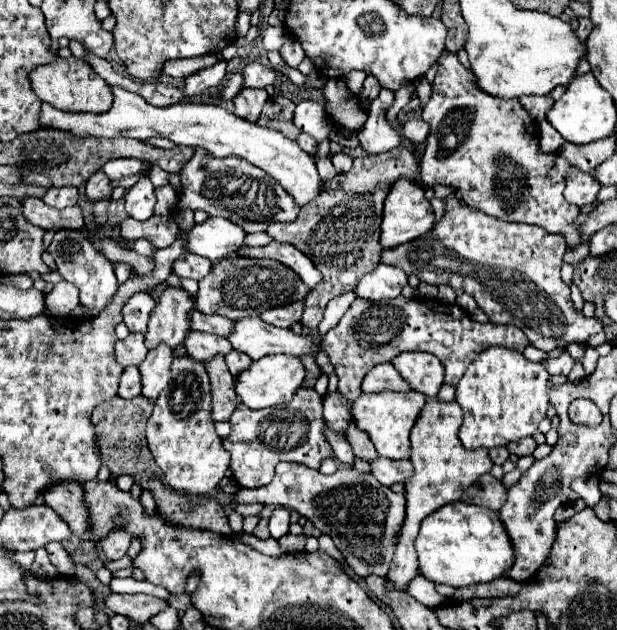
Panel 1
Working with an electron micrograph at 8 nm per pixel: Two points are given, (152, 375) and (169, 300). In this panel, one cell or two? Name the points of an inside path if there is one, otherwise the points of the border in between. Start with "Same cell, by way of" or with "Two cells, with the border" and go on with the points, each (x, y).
Two cells, with the border (148, 349), (156, 348), (160, 343), (165, 343), (167, 344), (167, 346), (170, 346), (176, 352)

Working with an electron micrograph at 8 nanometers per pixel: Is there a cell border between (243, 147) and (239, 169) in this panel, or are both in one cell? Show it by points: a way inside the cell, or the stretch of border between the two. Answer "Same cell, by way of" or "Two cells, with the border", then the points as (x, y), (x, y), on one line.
Two cells, with the border (193, 148), (204, 148), (217, 158), (236, 156), (245, 159), (253, 164), (253, 166), (258, 166), (269, 176), (272, 176), (288, 193)

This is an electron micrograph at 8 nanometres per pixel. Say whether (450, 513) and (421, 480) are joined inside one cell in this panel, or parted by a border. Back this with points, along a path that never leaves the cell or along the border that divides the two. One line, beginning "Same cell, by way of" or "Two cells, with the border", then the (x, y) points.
Two cells, with the border (419, 573), (415, 540), (419, 535), (421, 522), (429, 514), (439, 510), (441, 506), (460, 501)

